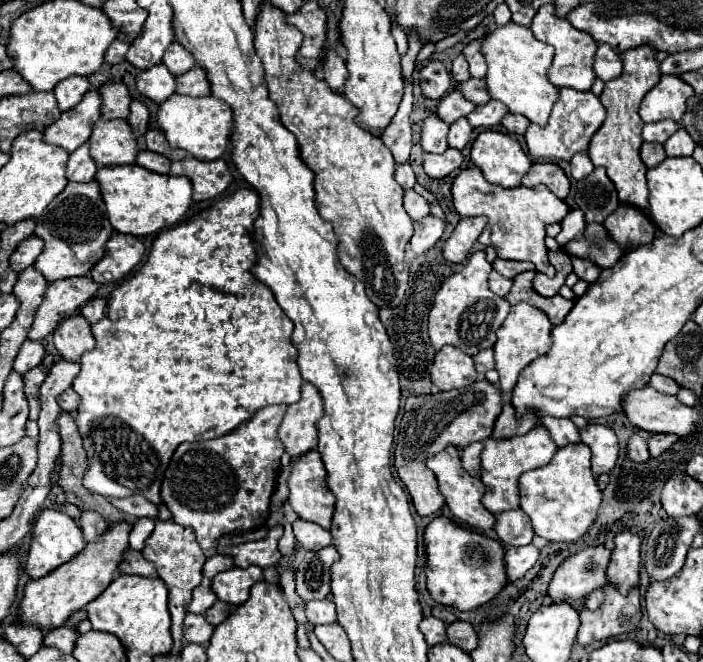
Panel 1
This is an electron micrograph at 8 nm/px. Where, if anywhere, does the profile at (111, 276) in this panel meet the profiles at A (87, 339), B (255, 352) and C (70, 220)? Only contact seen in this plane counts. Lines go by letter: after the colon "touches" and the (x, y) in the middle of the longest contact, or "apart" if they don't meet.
A: apart
B: touches (133, 271)
C: touches (105, 252)

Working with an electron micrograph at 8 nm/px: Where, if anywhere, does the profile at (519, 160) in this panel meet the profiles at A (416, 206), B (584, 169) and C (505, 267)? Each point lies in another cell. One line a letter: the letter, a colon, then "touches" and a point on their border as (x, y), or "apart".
A: apart
B: apart
C: apart

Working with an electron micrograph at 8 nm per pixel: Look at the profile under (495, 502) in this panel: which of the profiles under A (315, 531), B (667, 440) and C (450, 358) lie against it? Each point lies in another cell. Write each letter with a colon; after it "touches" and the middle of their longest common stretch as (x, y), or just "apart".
A: apart
B: apart
C: apart

